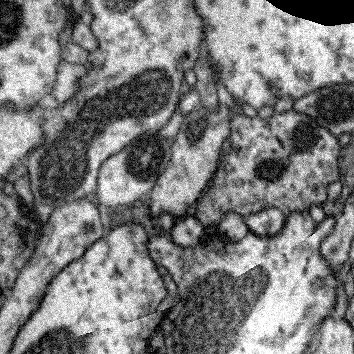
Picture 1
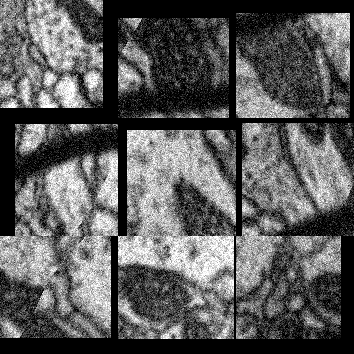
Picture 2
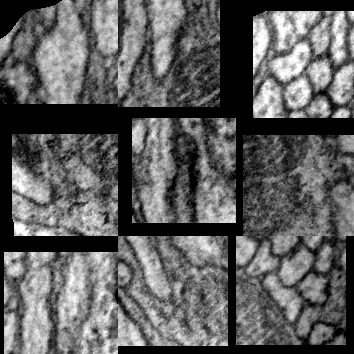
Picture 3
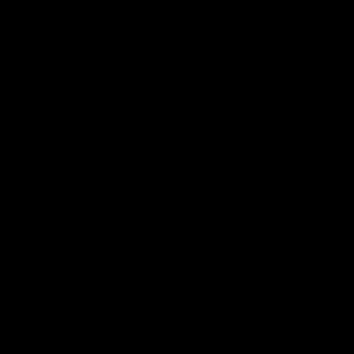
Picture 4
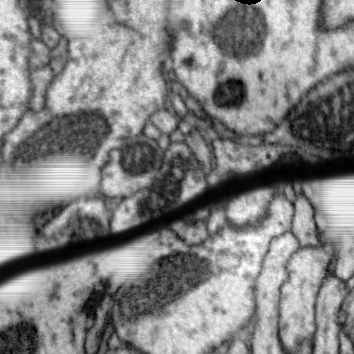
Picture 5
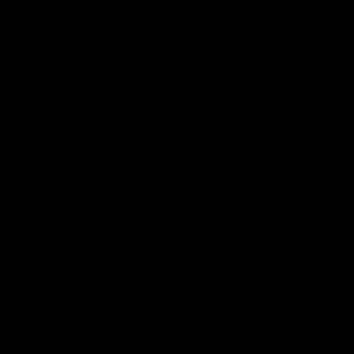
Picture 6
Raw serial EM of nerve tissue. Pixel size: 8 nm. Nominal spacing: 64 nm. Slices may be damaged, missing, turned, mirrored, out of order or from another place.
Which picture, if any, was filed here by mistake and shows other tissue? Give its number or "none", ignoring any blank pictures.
3

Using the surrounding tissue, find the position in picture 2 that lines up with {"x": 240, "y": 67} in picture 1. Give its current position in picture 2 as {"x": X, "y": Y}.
{"x": 243, "y": 254}

